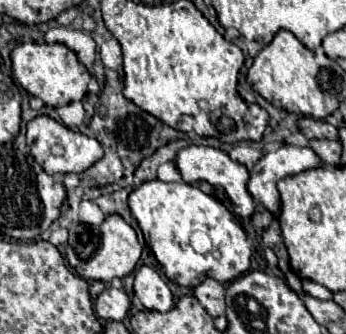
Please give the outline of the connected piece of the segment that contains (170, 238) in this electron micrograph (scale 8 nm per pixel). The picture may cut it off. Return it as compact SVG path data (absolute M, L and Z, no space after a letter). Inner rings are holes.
M152 180L134 188L128 196L128 206L136 218L146 244L152 248L156 260L162 264L164 274L172 278L178 286L198 286L202 278L214 278L222 284L232 282L250 268L252 246L244 228L228 212L224 204L216 198L204 194L198 186ZM192 232L206 232L214 244L214 250L208 254L198 254L188 244Z

